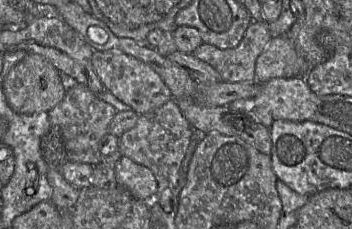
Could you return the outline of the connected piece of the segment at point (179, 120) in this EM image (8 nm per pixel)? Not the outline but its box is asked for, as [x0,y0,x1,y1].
[119,98,194,213]

